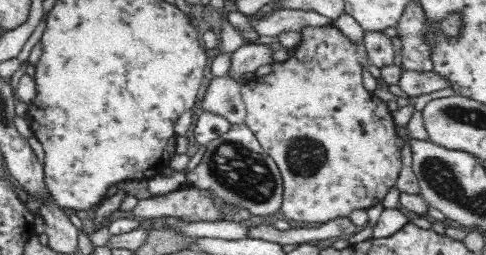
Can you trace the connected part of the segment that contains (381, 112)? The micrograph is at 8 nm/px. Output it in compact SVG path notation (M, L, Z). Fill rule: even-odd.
M307 28L307 30L303 30L300 33L300 36L303 36L303 44L299 46L299 48L293 50L293 56L291 56L287 61L281 63L277 62L271 66L272 72L269 75L263 75L260 77L254 77L251 82L245 82L242 85L241 92L243 95L243 100L246 106L246 115L244 118L244 123L247 125L247 128L256 136L256 139L259 141L260 147L267 153L267 156L270 156L271 159L274 160L274 163L277 165L279 169L281 180L282 180L282 203L280 206L281 214L285 216L288 220L293 220L293 222L327 222L328 220L333 220L339 217L346 217L353 212L353 210L357 210L360 208L368 209L371 206L375 206L375 204L379 204L379 202L383 201L387 192L389 192L390 188L395 187L396 180L399 176L399 172L401 169L401 159L400 159L400 151L397 146L395 146L395 142L397 142L397 133L395 131L395 123L392 116L389 114L389 109L387 109L386 105L386 97L382 95L382 93L372 93L369 92L362 85L362 68L365 66L365 62L367 62L366 54L364 48L362 48L362 44L359 48L354 48L352 44L349 44L349 41L338 31L337 28Z

